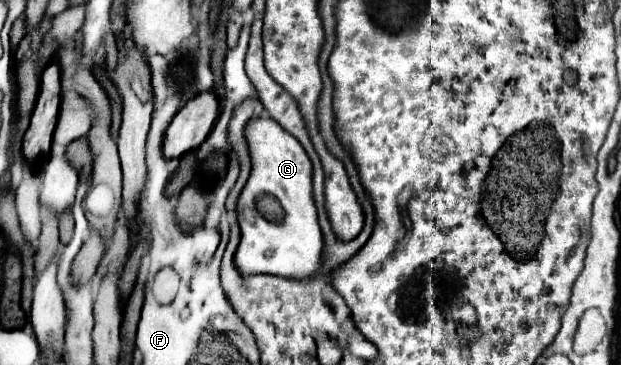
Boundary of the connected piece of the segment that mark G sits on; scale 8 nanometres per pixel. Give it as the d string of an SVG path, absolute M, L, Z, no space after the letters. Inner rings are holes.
M254 117L250 123L246 123L244 137L248 141L248 151L250 151L250 177L238 197L238 223L240 223L240 245L234 255L234 265L240 277L250 277L250 275L260 275L260 273L270 273L270 275L282 275L282 277L294 277L294 279L308 279L310 275L316 273L322 261L322 233L318 225L318 215L312 199L312 163L302 149L302 145L286 133L276 121L270 117ZM262 193L274 195L282 207L284 207L284 219L280 223L266 221L256 209L254 209L254 199Z

